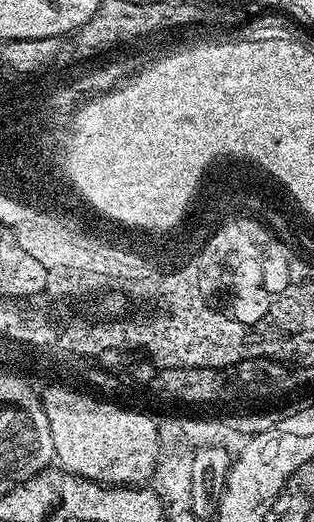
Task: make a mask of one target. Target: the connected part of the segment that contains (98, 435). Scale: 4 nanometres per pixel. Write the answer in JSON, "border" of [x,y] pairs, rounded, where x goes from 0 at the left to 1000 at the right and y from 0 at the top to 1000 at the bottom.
{"border":[[[207,741],[134,751],[156,805],[175,877],[197,900],[344,931],[446,931],[468,925],[494,860],[513,852],[503,808],[446,785],[373,776]]]}

